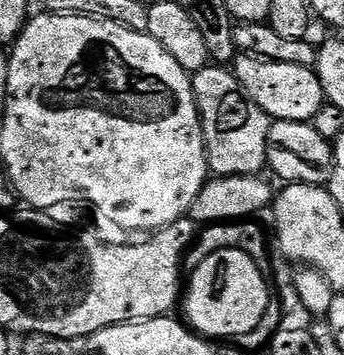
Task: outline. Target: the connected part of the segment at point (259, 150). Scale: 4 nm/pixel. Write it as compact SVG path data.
M207 67L193 74L192 80L198 114L202 116L209 172L220 177L261 174L268 165L268 131L272 118L252 103L229 68Z

